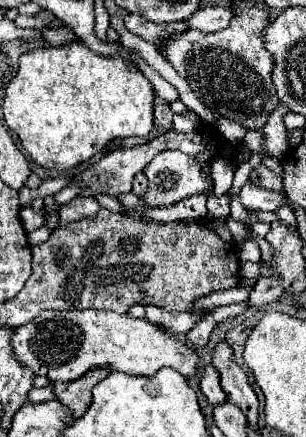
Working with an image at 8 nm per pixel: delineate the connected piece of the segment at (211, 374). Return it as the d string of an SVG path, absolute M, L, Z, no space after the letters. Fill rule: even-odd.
M205 365L205 373L201 377L199 387L211 405L219 405L225 401L225 393L223 393L221 383L219 383L219 371L213 365Z

